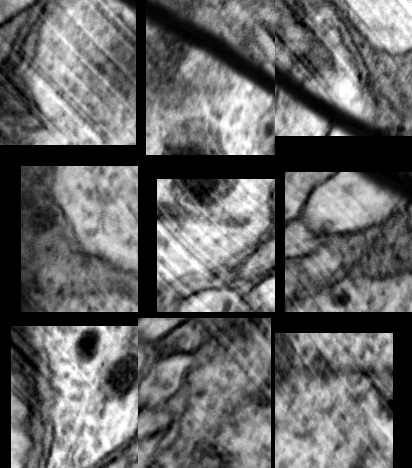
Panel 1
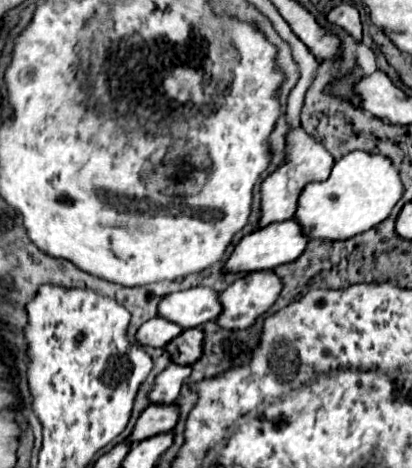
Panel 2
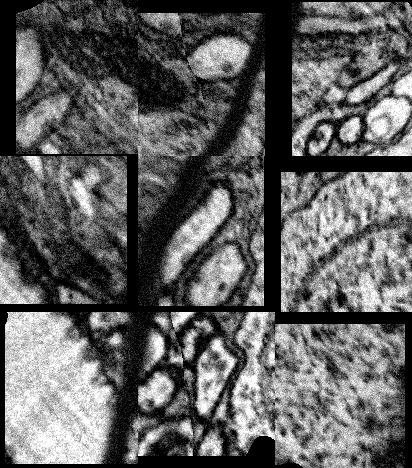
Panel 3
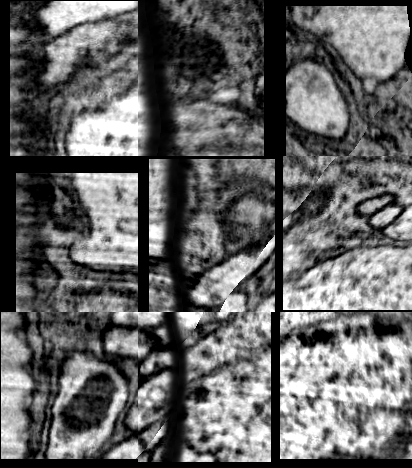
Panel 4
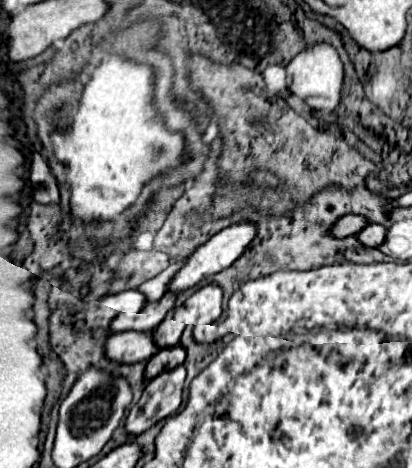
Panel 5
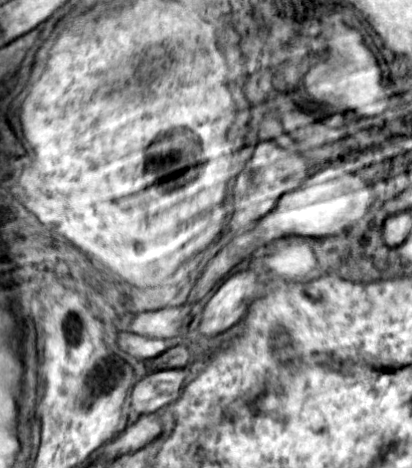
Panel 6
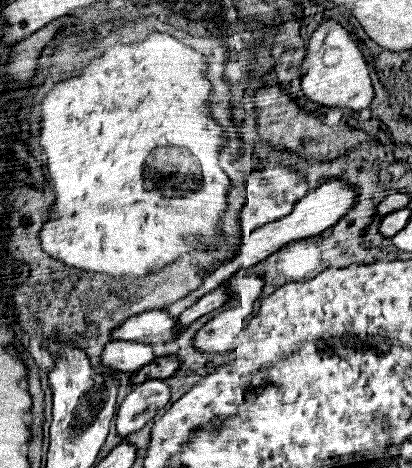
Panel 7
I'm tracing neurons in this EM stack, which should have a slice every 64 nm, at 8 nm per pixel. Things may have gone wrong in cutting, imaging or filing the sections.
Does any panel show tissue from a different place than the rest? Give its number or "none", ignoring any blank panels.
none

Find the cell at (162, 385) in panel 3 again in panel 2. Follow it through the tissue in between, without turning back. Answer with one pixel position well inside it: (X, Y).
(156, 333)

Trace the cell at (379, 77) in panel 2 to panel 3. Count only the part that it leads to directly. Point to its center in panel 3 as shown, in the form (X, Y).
(222, 54)

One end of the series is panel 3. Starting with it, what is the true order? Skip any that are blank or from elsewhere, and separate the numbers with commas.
3, 5, 4, 7, 6, 1, 2

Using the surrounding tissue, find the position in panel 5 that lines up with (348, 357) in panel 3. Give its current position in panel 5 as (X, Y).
(294, 440)

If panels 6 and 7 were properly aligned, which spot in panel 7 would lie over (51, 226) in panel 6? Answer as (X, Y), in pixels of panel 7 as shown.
(52, 255)

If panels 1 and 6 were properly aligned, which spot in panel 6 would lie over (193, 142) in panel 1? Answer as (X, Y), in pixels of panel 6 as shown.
(176, 149)

